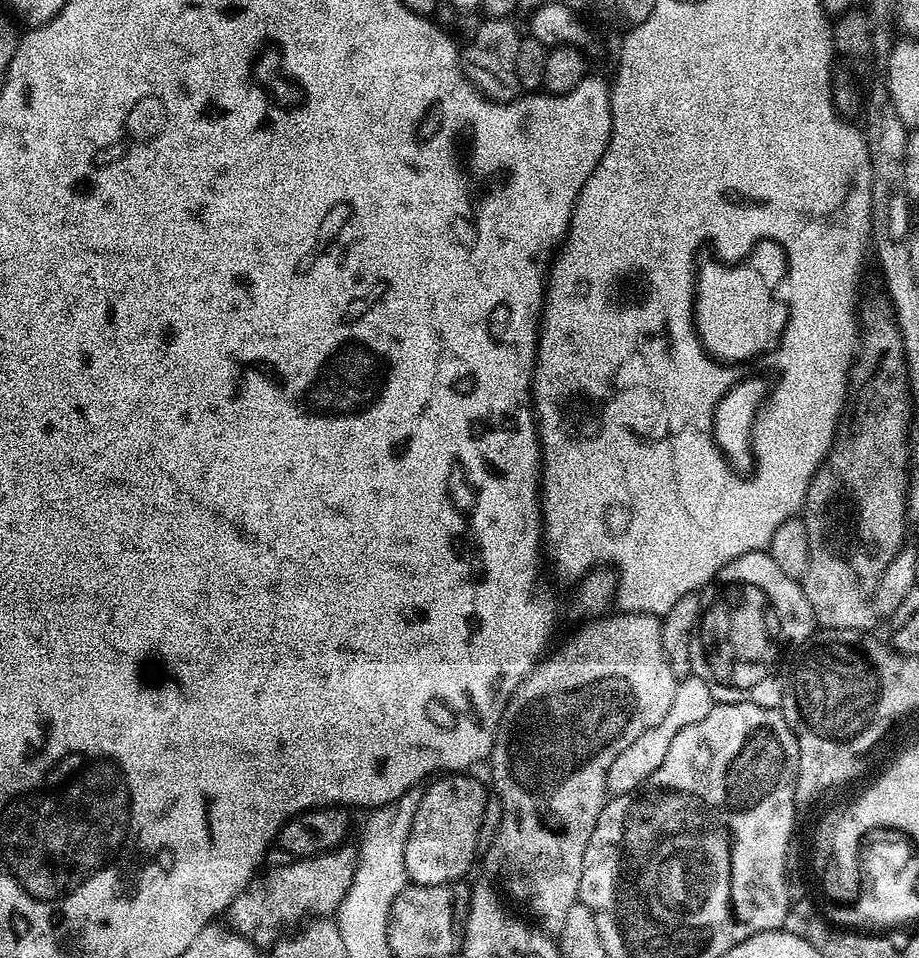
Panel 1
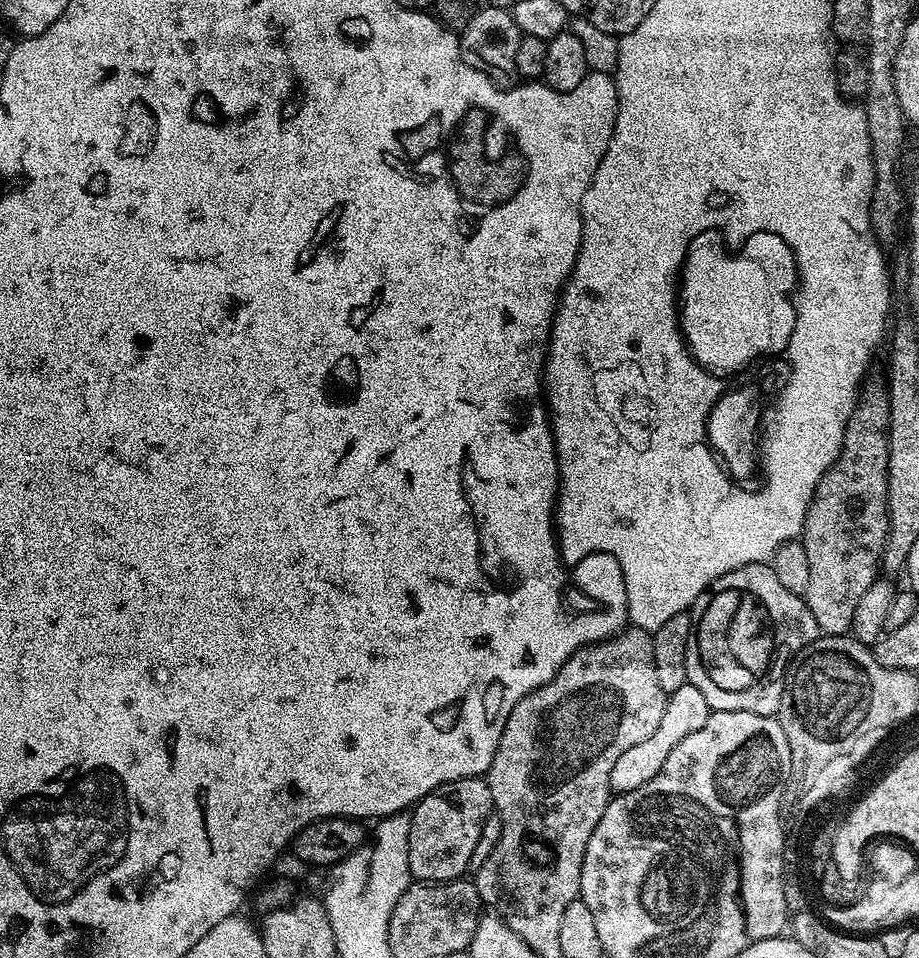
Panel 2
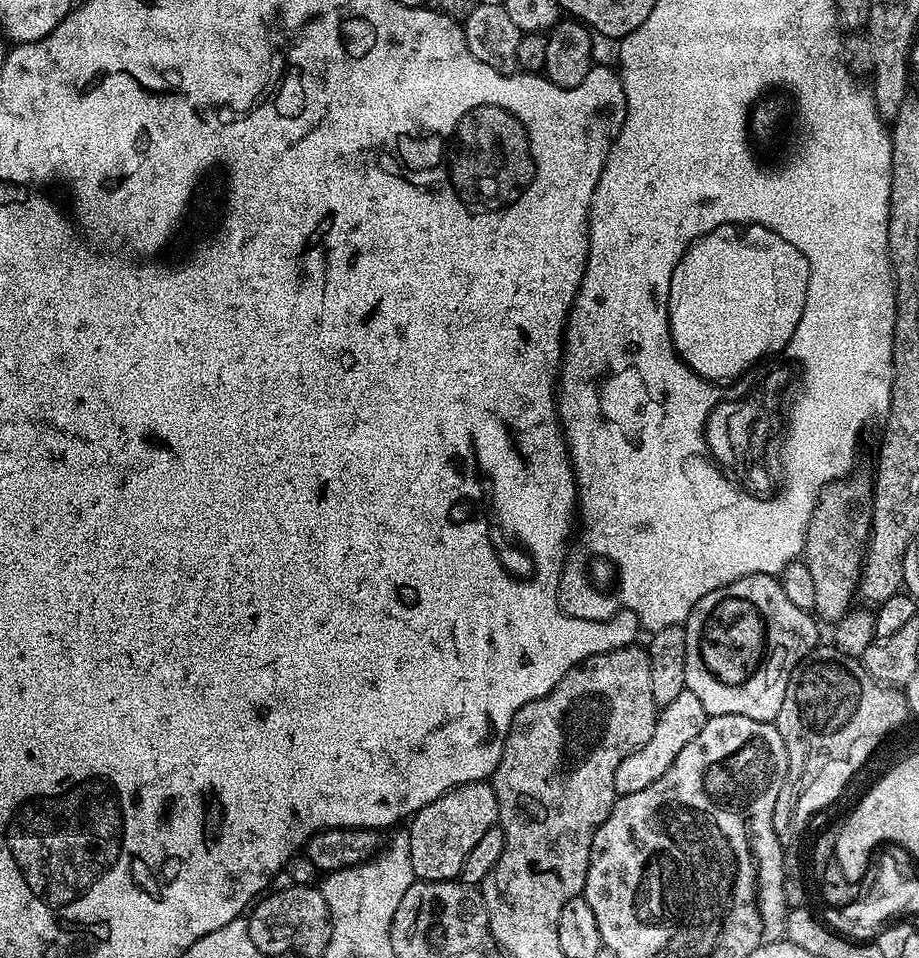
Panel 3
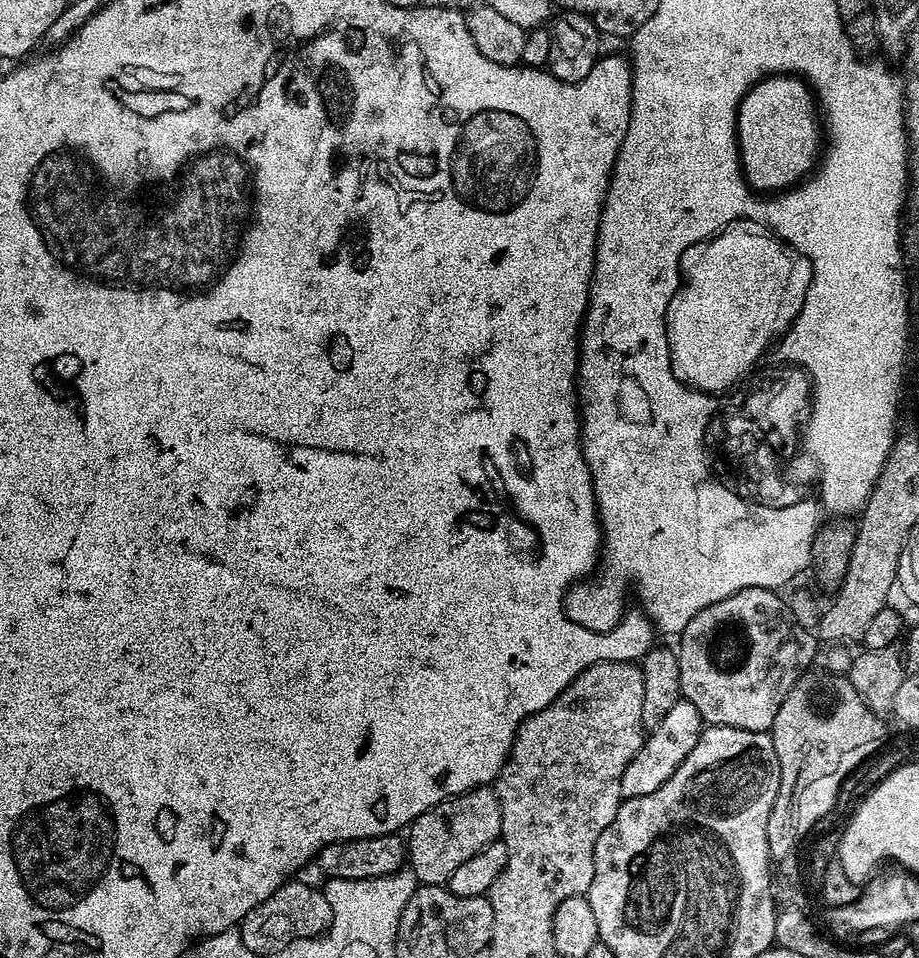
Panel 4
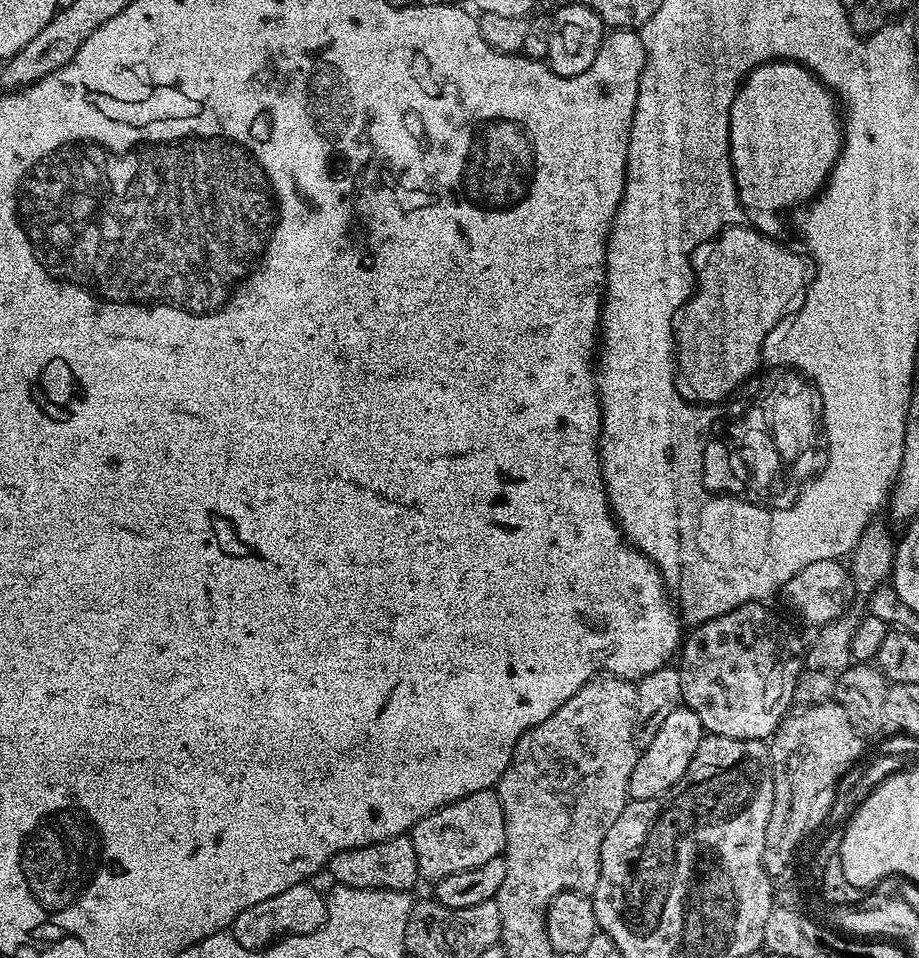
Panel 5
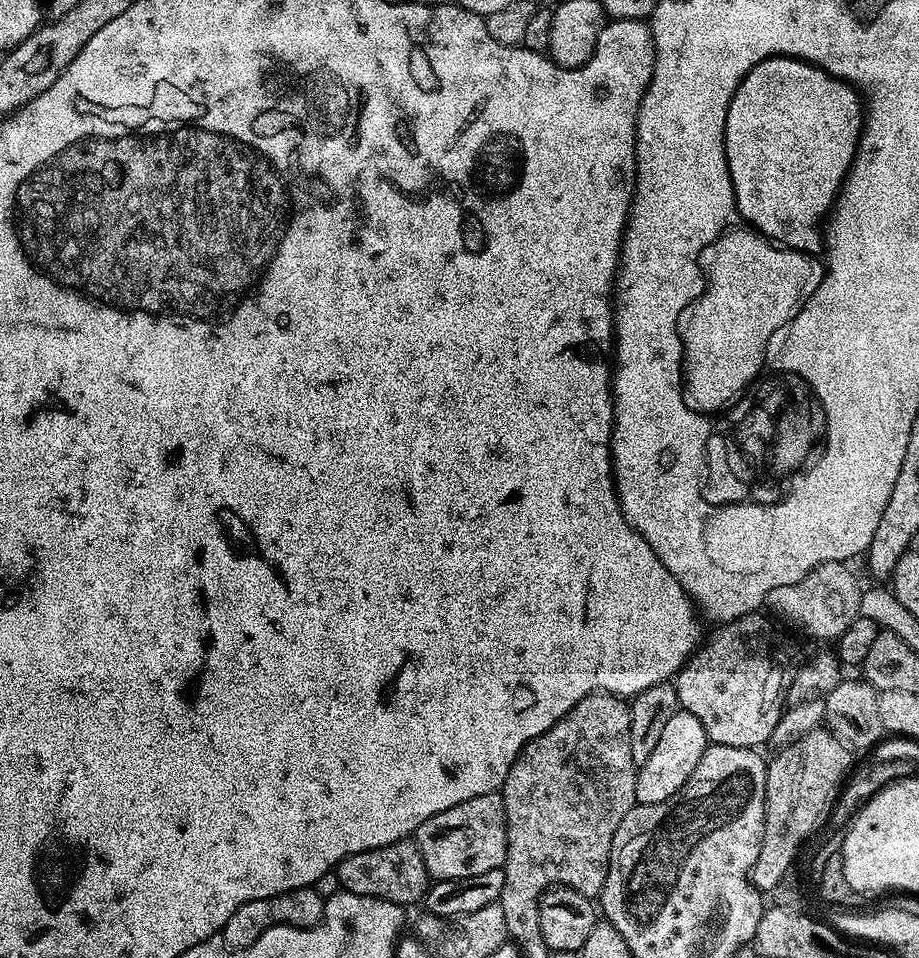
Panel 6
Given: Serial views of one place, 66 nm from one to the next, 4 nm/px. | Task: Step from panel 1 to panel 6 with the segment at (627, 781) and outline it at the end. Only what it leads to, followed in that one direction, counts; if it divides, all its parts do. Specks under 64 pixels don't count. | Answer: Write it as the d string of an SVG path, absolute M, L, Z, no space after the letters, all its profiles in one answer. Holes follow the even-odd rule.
M677 710L674 718L670 718L670 722L666 722L650 758L646 758L646 762L639 765L636 773L636 803L657 804L666 802L666 798L670 798L670 794L678 794L678 790L682 790L686 778L690 778L690 774L694 774L694 766L698 766L698 762L702 762L702 754L708 749L709 743L706 730L702 730L702 722L698 722L698 718L694 718L694 714Z

